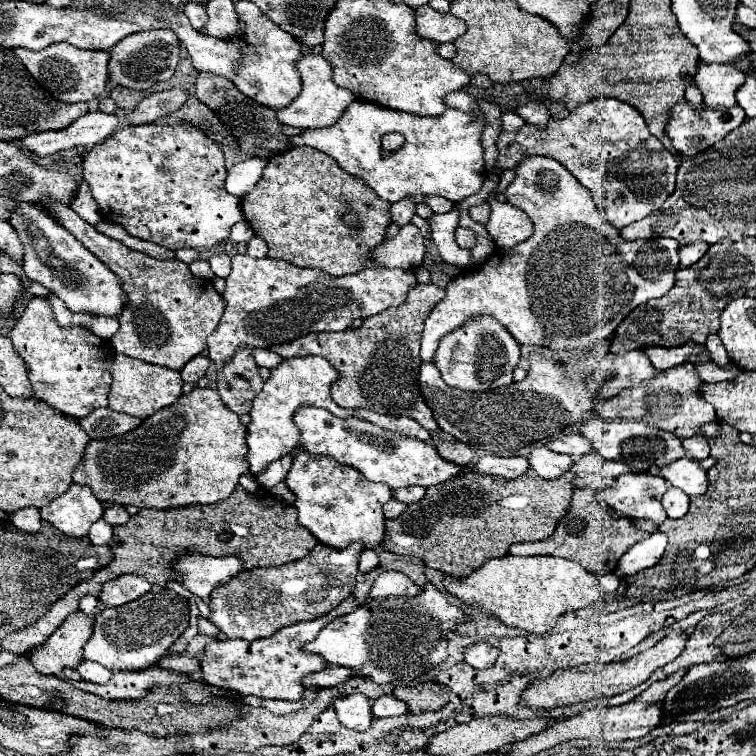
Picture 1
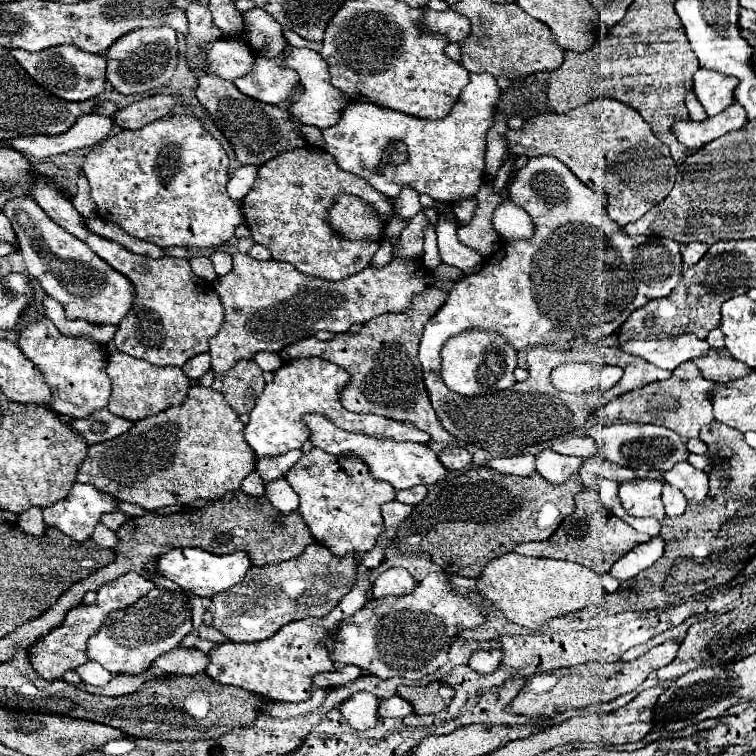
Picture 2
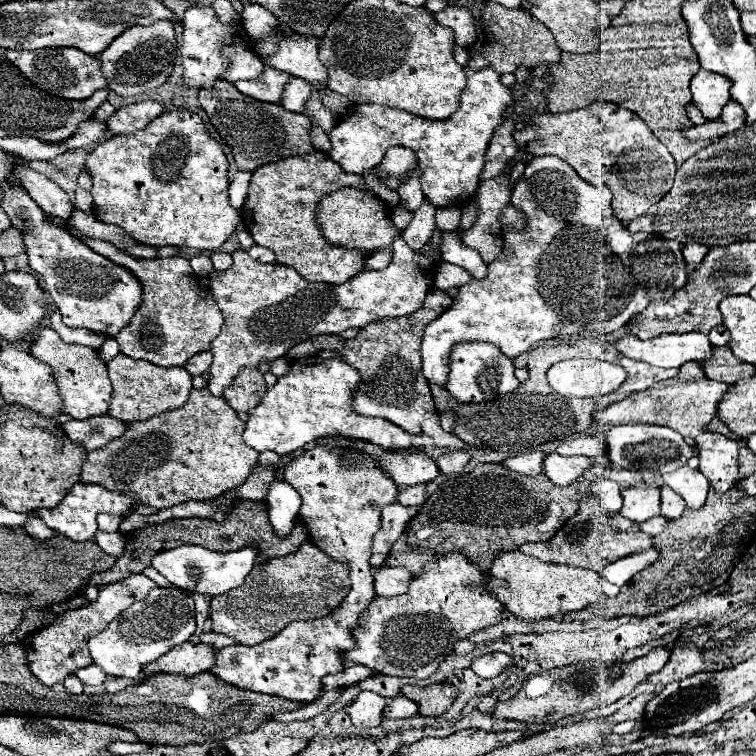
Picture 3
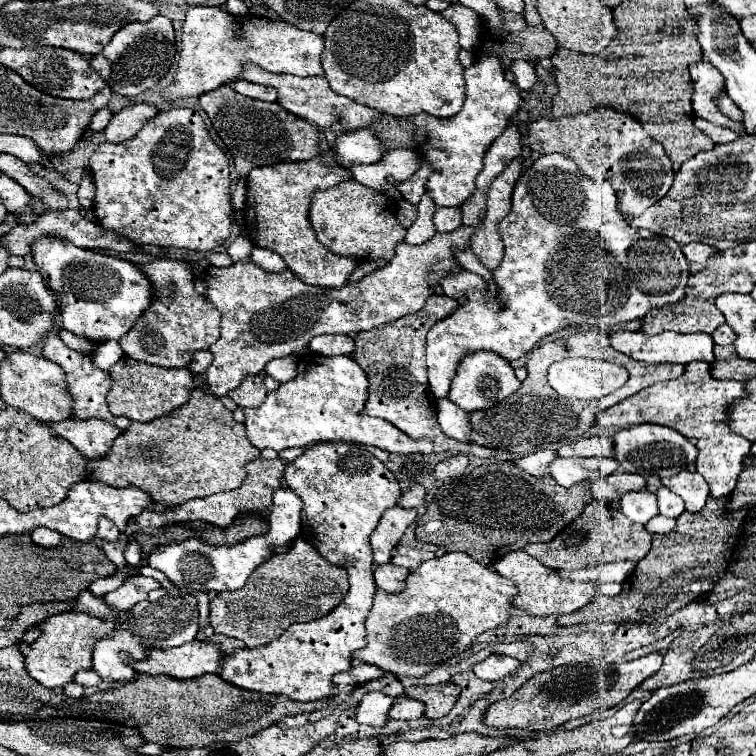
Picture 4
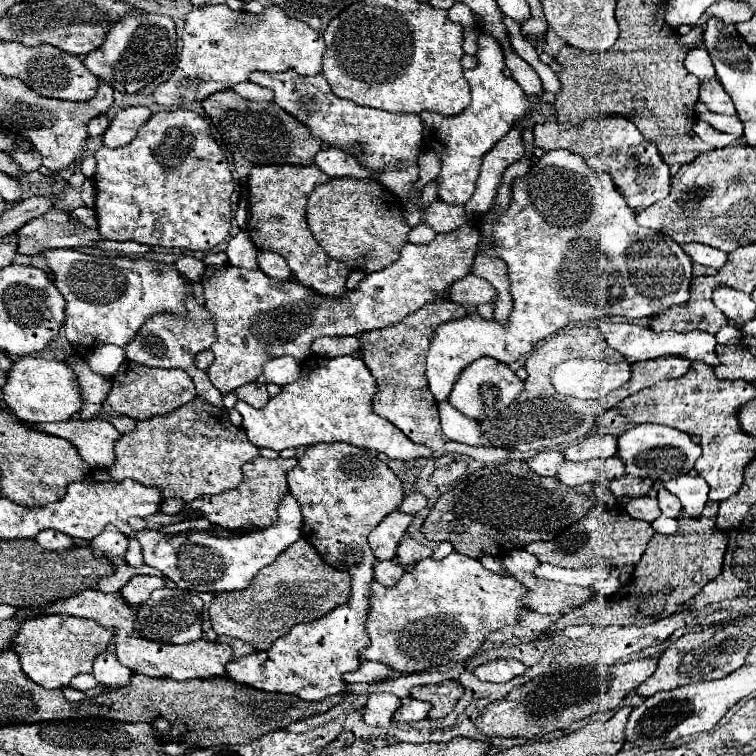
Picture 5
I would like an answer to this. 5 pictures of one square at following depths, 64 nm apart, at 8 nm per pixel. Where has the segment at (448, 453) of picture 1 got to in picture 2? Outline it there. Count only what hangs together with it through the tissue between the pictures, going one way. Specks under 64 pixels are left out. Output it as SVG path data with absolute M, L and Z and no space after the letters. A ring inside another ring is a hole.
M448 446L446 450L442 450L438 454L438 458L440 458L442 466L446 470L452 470L452 472L454 470L462 470L466 464L472 462L472 454L462 446Z

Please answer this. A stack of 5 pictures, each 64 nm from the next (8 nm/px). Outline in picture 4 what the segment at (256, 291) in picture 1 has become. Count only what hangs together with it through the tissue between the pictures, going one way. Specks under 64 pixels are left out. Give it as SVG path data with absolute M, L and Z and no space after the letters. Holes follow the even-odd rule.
M462 224L450 234L436 232L434 238L422 246L400 242L394 260L366 274L360 282L346 284L342 290L308 286L290 270L272 274L254 262L232 264L228 268L208 266L204 270L204 282L208 286L206 298L222 314L220 338L212 344L214 360L206 370L210 390L222 398L248 376L258 376L270 360L300 356L314 336L358 334L420 310L424 302L440 290L444 276L462 270L454 254L470 250L474 232L474 226Z

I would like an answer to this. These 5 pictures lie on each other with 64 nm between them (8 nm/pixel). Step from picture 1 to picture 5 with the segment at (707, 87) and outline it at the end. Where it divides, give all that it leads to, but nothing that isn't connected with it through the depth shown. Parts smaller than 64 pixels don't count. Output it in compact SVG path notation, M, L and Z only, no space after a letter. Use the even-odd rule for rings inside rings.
M704 48L690 50L686 54L684 62L686 62L686 70L692 72L692 74L696 74L698 78L712 78L712 76L716 76L714 66L710 62L710 56L708 56L708 52ZM696 104L696 114L700 120L708 122L714 130L718 132L724 132L724 134L732 134L736 138L742 138L742 124L740 124L740 118L736 116L720 116L720 114L710 114L706 110L704 104Z

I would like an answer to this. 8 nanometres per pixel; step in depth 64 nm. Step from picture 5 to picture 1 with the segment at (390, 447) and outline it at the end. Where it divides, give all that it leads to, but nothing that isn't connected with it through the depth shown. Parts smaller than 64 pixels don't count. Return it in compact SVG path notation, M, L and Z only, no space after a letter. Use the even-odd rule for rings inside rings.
M302 356L302 358L288 358L284 360L278 368L270 370L270 378L266 380L262 392L254 398L250 418L252 422L248 424L248 464L250 472L256 476L262 472L270 462L282 458L284 454L290 454L292 450L298 448L300 444L300 428L292 422L292 416L296 414L296 408L306 408L306 406L316 406L316 408L326 408L330 410L336 418L348 420L348 418L362 418L366 422L372 422L384 430L398 432L402 436L412 436L422 442L432 442L432 436L414 420L404 418L404 416L384 416L372 410L348 410L338 406L332 396L330 396L330 386L340 378L340 372L336 368L320 358L320 356Z

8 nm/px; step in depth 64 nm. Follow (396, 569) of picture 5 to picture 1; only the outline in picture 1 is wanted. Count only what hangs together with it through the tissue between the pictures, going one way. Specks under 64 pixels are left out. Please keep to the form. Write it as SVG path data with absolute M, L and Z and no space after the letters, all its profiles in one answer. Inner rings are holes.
M386 570L382 572L370 590L372 598L388 598L388 596L416 596L420 588L400 570Z

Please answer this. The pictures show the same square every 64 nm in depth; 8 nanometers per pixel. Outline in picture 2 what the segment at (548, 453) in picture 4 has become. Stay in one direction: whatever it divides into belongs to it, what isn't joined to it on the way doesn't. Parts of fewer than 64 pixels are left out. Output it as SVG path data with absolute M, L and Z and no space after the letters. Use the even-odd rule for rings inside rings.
M524 454L524 456L512 456L512 458L492 458L486 462L486 466L504 472L504 474L518 474L518 476L532 476L536 474L536 456Z

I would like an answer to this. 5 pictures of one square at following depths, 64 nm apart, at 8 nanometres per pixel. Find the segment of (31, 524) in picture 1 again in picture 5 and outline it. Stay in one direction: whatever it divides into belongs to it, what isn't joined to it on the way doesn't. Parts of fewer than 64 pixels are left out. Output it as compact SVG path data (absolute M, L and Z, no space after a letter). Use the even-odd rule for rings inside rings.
M54 530L40 532L40 534L36 536L36 542L38 542L42 548L52 550L52 552L62 552L62 550L74 548L74 538L72 538L72 536L62 534L62 532L54 532Z

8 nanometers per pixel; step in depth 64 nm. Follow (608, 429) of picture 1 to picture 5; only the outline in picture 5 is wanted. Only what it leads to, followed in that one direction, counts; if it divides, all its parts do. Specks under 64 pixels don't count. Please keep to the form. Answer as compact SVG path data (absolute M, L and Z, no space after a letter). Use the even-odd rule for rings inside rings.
M640 424L636 428L626 430L618 438L618 456L624 460L626 472L638 478L672 480L672 478L684 476L694 468L700 454L702 454L702 448L696 442L692 442L692 438L686 432L670 426Z

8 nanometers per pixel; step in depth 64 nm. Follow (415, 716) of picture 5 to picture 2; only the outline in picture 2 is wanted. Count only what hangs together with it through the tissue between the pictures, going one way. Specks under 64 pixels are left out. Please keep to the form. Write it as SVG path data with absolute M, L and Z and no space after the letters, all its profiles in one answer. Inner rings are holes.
M392 696L388 700L382 700L380 708L378 708L378 716L382 716L382 718L404 718L412 712L414 712L412 704L400 696Z

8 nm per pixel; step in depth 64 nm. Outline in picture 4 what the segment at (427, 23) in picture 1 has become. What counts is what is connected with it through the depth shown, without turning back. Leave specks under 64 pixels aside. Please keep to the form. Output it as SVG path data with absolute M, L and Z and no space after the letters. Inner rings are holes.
M452 4L450 8L446 8L442 12L442 16L456 26L456 30L460 34L460 46L468 52L476 52L472 48L478 46L478 38L480 38L478 14L462 4Z

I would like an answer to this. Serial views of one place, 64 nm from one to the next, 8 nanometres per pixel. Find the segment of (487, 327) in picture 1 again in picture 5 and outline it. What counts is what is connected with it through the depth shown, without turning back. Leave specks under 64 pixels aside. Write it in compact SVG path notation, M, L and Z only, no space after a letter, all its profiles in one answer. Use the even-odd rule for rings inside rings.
M484 356L482 360L474 360L460 374L460 378L454 384L454 390L452 390L450 398L448 398L448 402L458 412L462 412L466 418L482 422L482 420L496 418L504 408L508 408L520 396L522 388L524 388L524 382L506 364L500 364L498 360L492 360L492 358Z

